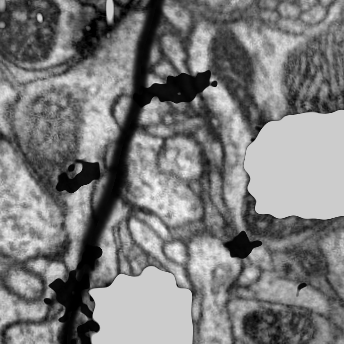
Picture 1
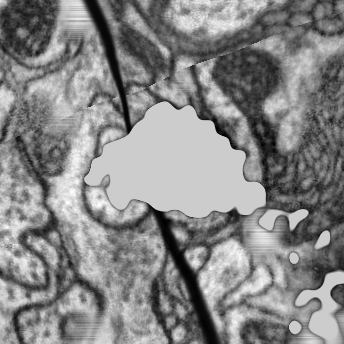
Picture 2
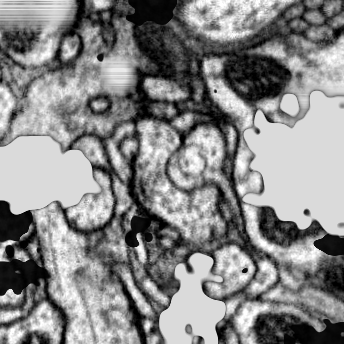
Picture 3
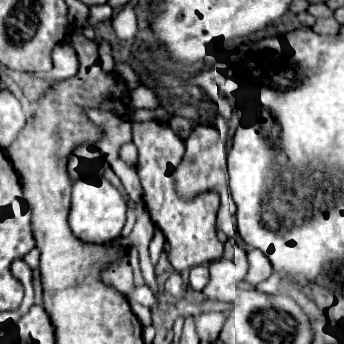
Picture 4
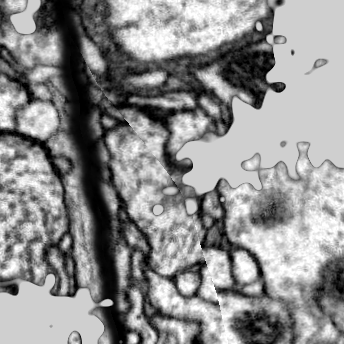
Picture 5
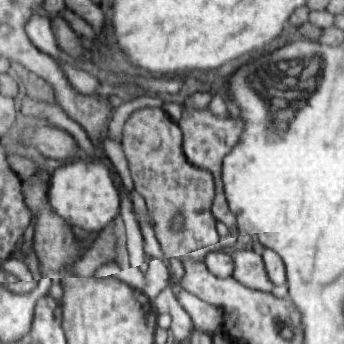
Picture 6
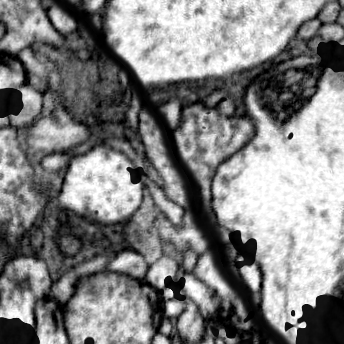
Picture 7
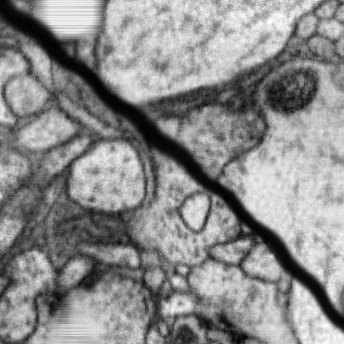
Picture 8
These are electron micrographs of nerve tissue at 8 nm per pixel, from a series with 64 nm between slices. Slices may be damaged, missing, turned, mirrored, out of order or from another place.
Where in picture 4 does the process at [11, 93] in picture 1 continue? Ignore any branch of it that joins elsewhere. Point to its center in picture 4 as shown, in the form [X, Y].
[2, 118]

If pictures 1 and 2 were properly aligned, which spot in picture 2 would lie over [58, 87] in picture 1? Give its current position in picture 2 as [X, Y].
[49, 84]

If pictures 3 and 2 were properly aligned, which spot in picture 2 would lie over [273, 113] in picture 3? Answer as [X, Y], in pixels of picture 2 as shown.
[273, 119]

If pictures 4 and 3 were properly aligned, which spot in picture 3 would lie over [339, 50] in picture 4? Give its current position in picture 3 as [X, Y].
[338, 56]

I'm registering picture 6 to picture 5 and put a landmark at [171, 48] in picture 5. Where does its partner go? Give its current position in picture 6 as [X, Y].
[188, 52]

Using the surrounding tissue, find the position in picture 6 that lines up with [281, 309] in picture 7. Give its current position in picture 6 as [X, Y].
[308, 300]

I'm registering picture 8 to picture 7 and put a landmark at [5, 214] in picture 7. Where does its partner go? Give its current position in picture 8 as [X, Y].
[13, 209]

